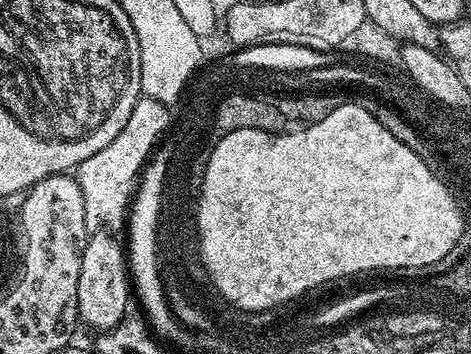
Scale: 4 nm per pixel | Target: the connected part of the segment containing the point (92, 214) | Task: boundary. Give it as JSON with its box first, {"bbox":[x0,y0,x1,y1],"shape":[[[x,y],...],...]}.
{"bbox":[74,96,169,232],"shape":[[[141,96],[134,104],[134,112],[130,112],[130,120],[126,120],[126,128],[122,128],[122,132],[118,132],[118,136],[114,136],[114,140],[110,140],[106,148],[94,152],[94,156],[82,160],[82,164],[76,167],[74,177],[82,188],[82,204],[86,208],[86,224],[89,231],[100,232],[105,228],[116,228],[112,226],[125,225],[133,195],[137,191],[138,179],[150,155],[169,132],[168,113],[169,107],[158,100]]]}

